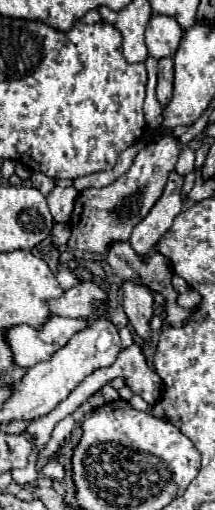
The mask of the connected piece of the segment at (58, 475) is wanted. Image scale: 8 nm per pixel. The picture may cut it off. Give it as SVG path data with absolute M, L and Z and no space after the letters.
M54 454L54 458L42 468L42 476L48 476L48 478L52 478L52 480L62 482L62 478L64 478L64 468L58 464L58 454Z

